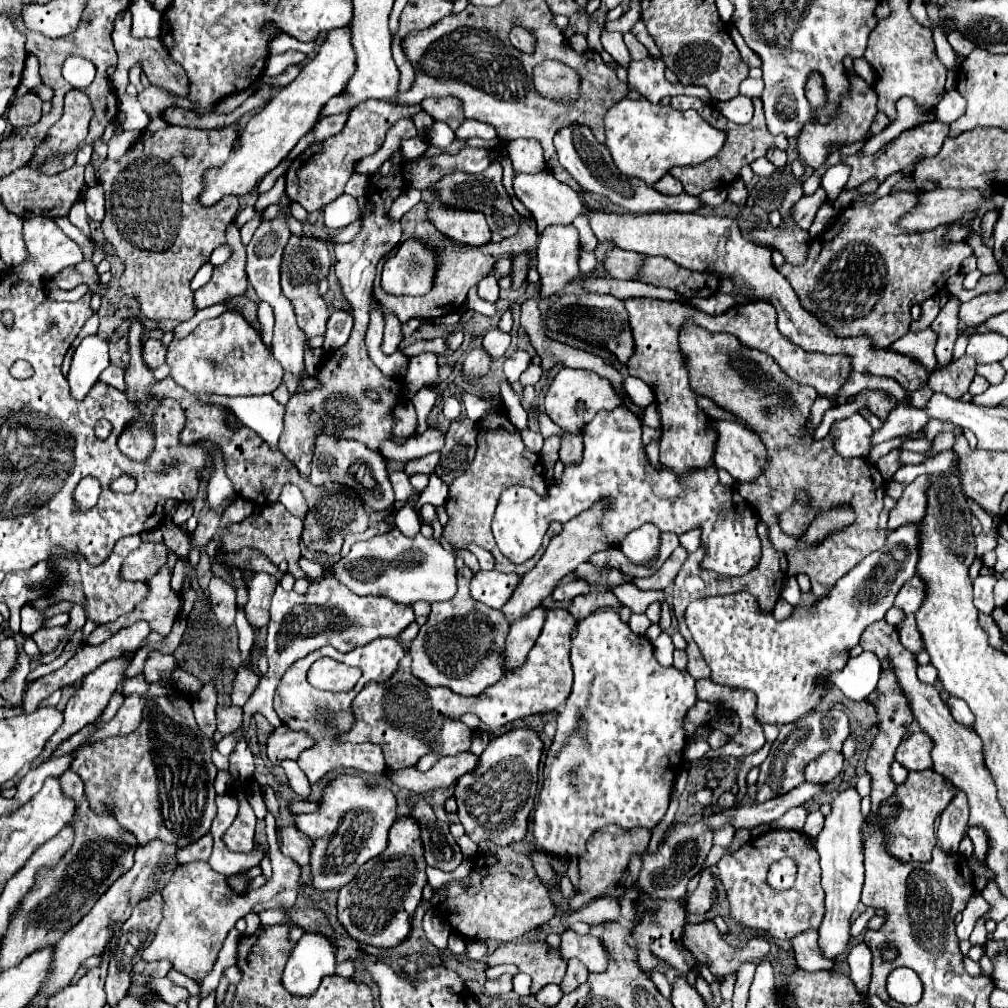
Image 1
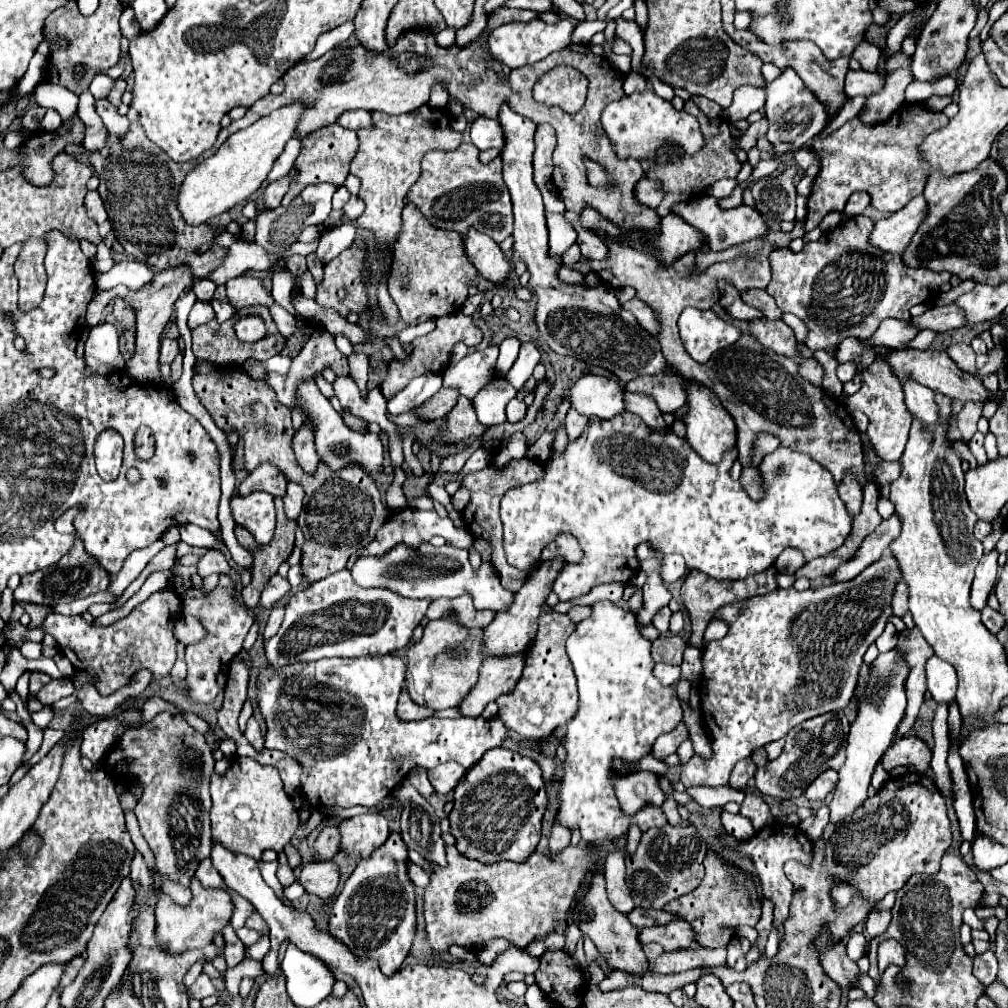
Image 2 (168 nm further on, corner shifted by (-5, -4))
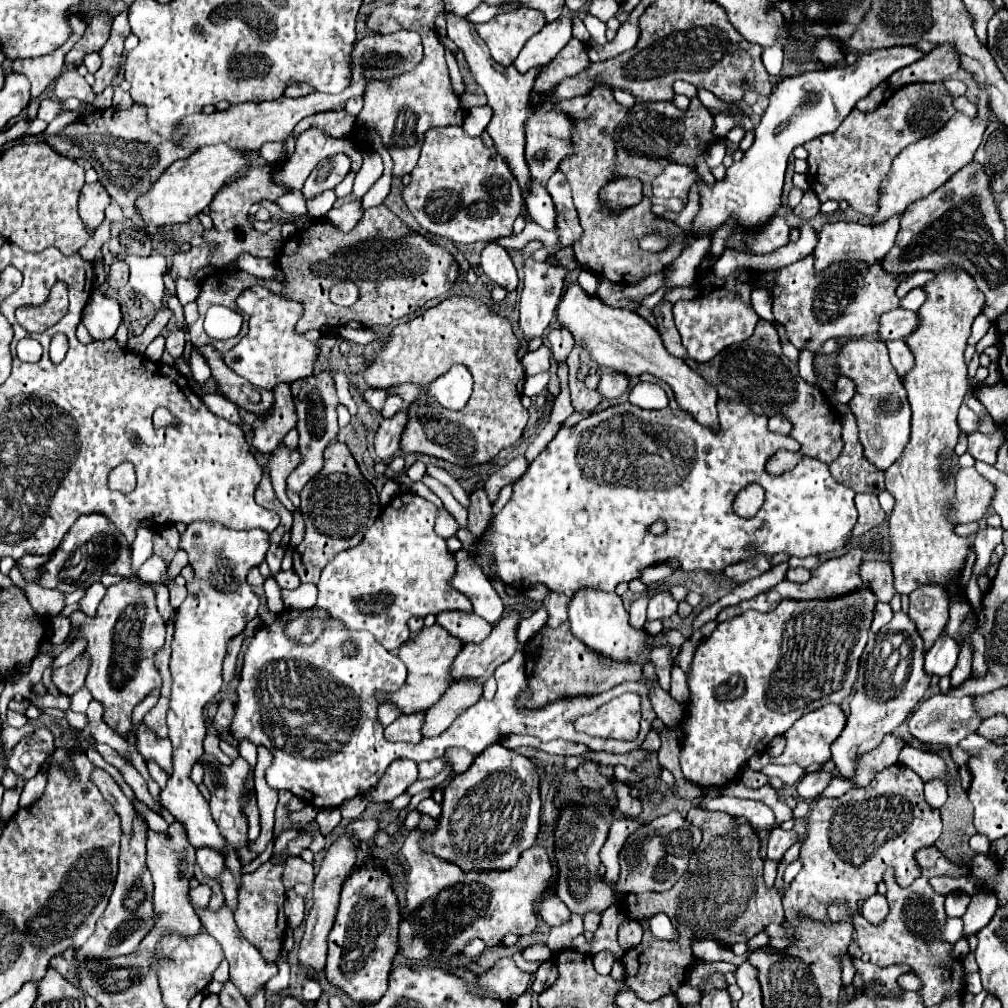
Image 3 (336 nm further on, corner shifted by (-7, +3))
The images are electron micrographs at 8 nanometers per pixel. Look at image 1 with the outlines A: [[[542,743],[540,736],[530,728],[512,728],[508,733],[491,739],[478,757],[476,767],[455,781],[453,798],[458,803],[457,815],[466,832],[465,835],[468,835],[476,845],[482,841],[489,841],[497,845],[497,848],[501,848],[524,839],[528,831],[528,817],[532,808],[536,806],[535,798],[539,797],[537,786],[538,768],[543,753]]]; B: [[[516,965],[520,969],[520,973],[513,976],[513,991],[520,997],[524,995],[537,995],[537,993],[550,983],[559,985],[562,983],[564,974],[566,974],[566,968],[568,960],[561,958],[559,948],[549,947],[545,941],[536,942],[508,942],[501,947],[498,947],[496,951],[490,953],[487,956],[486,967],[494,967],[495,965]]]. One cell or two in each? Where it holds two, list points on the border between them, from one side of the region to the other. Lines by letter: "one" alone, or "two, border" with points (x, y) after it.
A: one
B: two, border (520, 972), (525, 972), (531, 978), (531, 993)

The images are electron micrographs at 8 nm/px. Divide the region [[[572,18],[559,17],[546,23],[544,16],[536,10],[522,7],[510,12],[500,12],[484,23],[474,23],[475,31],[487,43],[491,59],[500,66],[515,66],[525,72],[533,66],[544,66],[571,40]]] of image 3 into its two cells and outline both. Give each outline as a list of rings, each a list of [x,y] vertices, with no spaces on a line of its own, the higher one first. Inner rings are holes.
[[[527,7],[500,12],[487,22],[474,23],[475,31],[487,43],[491,59],[500,66],[513,65],[526,42],[545,25],[544,16]]]
[[[559,17],[546,23],[530,38],[513,61],[515,69],[525,72],[533,66],[544,66],[571,40],[572,18]]]

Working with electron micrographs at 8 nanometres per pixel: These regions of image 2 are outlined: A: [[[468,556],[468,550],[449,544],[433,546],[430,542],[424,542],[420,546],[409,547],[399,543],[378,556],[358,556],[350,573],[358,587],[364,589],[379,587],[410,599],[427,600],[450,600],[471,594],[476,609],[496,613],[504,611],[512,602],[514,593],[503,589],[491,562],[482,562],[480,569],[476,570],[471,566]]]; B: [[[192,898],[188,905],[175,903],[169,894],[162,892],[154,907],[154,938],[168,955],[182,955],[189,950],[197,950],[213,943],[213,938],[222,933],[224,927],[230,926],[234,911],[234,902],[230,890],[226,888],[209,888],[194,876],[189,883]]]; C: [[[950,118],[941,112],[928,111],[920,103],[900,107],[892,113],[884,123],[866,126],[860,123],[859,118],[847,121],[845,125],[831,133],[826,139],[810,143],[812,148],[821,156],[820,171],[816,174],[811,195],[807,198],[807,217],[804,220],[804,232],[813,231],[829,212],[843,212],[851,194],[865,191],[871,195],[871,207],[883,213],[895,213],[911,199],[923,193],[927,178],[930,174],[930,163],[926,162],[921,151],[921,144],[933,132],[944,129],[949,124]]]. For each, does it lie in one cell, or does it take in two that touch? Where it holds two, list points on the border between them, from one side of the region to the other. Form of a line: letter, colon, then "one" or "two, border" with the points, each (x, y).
A: one
B: one
C: one

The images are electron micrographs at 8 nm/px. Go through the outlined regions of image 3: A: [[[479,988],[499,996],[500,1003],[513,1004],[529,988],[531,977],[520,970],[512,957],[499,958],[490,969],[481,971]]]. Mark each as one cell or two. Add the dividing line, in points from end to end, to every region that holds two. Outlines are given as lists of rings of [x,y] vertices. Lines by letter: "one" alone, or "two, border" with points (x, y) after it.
A: one

